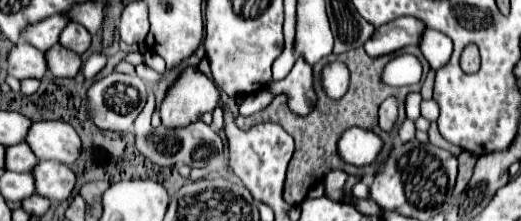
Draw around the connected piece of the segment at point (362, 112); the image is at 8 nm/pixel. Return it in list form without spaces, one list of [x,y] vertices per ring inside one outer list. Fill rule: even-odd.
[[[353,49],[349,53],[343,53],[341,63],[347,63],[347,67],[351,71],[351,83],[349,83],[347,95],[343,95],[343,99],[337,99],[337,101],[323,101],[323,95],[319,95],[317,105],[313,107],[313,111],[307,117],[299,117],[299,115],[291,113],[287,107],[287,99],[283,95],[277,95],[263,111],[259,111],[255,115],[237,117],[239,129],[251,129],[257,123],[271,121],[271,123],[281,125],[295,139],[295,153],[293,153],[293,159],[287,167],[287,183],[283,187],[285,203],[299,205],[307,197],[309,189],[315,183],[319,183],[325,177],[325,173],[329,173],[333,169],[343,169],[355,177],[361,177],[365,173],[365,169],[351,167],[349,163],[343,163],[343,159],[339,159],[337,141],[339,141],[341,133],[349,127],[363,127],[363,129],[369,129],[377,135],[383,135],[383,131],[379,129],[379,123],[377,123],[379,105],[387,97],[395,97],[397,101],[403,101],[405,95],[409,91],[413,91],[411,87],[389,87],[389,85],[381,83],[381,71],[389,59],[391,59],[391,55],[383,55],[383,57],[373,59],[363,49]]]

